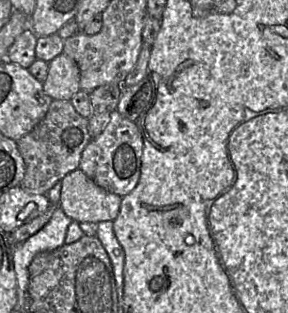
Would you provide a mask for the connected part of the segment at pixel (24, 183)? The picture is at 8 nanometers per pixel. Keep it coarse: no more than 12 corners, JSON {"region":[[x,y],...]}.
{"region":[[53,100],[17,140],[20,187],[45,194],[79,169],[88,119]]}

